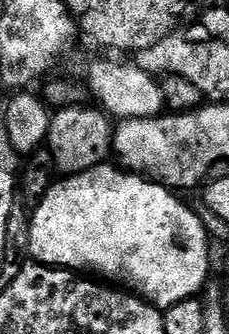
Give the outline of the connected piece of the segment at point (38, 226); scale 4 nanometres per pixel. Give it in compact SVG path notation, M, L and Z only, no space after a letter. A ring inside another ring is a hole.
M101 165L89 171L83 171L80 175L67 176L63 181L53 182L50 190L35 204L36 211L34 207L31 212L29 256L35 262L44 264L45 267L55 267L77 273L91 273L109 284L119 285L132 293L139 293L153 307L161 309L173 307L182 301L199 296L201 294L199 291L205 290L204 282L208 279L208 231L204 228L203 221L179 198L183 199L175 190L166 188L160 183L153 183L151 179L146 179L142 175L125 173L115 165Z

